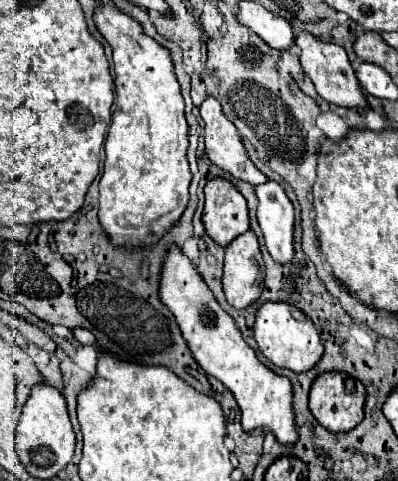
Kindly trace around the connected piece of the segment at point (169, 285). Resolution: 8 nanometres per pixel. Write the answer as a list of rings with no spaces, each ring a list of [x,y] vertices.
[[[170,244],[166,260],[162,262],[160,298],[162,304],[166,304],[166,308],[170,308],[170,312],[174,314],[182,338],[186,340],[200,368],[206,374],[218,378],[234,394],[242,410],[242,428],[246,432],[266,428],[276,436],[280,444],[294,446],[298,442],[298,428],[290,380],[272,372],[256,358],[256,352],[242,338],[242,332],[238,330],[234,318],[216,302],[212,290],[206,286],[196,266],[176,244]]]

